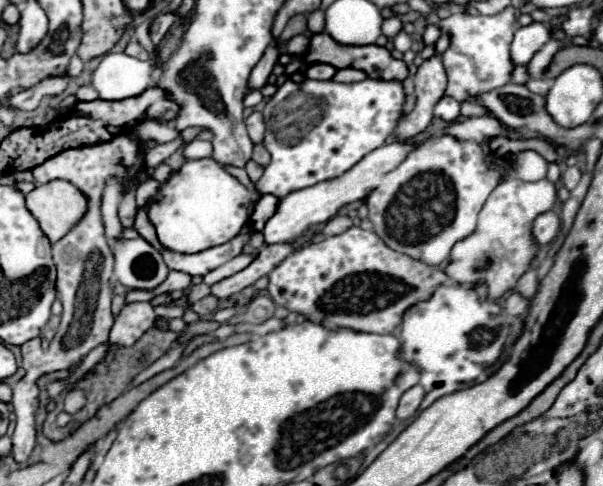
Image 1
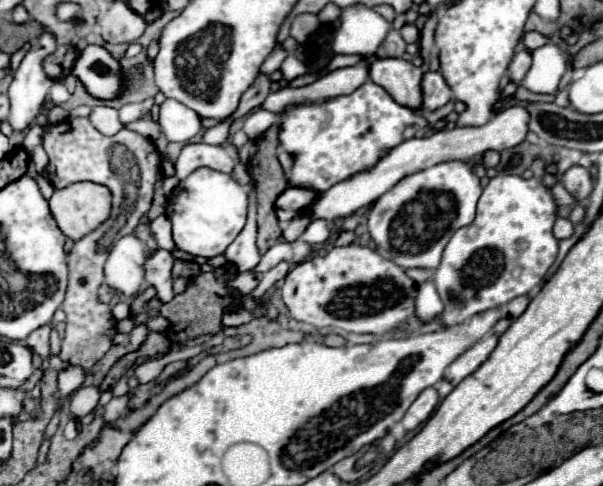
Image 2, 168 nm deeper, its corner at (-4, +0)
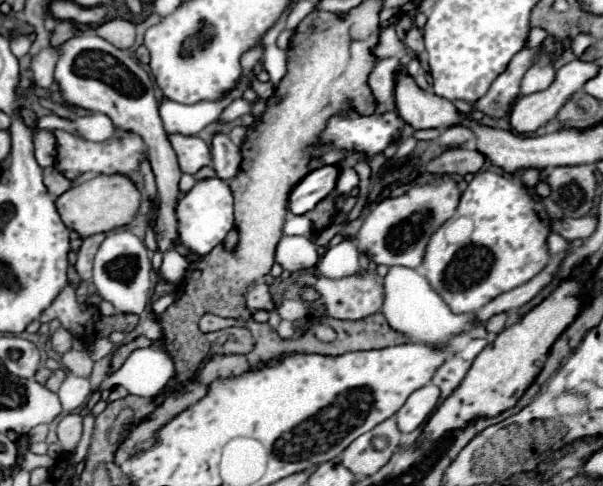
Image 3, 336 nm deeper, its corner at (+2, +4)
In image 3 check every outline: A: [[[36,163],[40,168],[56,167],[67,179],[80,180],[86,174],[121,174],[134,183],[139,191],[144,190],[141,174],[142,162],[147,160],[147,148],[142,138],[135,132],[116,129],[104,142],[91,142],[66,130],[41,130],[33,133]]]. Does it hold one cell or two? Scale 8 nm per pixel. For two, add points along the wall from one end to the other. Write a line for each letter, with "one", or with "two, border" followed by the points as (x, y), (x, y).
A: two, border (51, 131), (50, 133), (54, 138), (53, 166)

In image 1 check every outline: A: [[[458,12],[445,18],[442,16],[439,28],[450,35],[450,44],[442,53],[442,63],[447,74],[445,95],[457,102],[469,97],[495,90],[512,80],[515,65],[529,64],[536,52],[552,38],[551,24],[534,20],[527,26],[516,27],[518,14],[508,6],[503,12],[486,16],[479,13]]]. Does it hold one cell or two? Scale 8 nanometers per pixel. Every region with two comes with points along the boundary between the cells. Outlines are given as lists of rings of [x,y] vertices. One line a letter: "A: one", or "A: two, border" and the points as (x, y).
A: two, border (516, 27), (513, 31), (509, 49), (511, 60), (515, 64)

